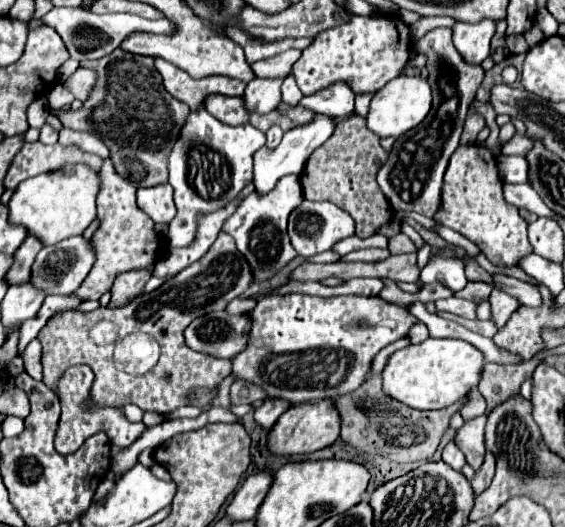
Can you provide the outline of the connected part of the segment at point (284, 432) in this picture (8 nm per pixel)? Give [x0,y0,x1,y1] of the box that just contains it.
[268,401,340,457]

